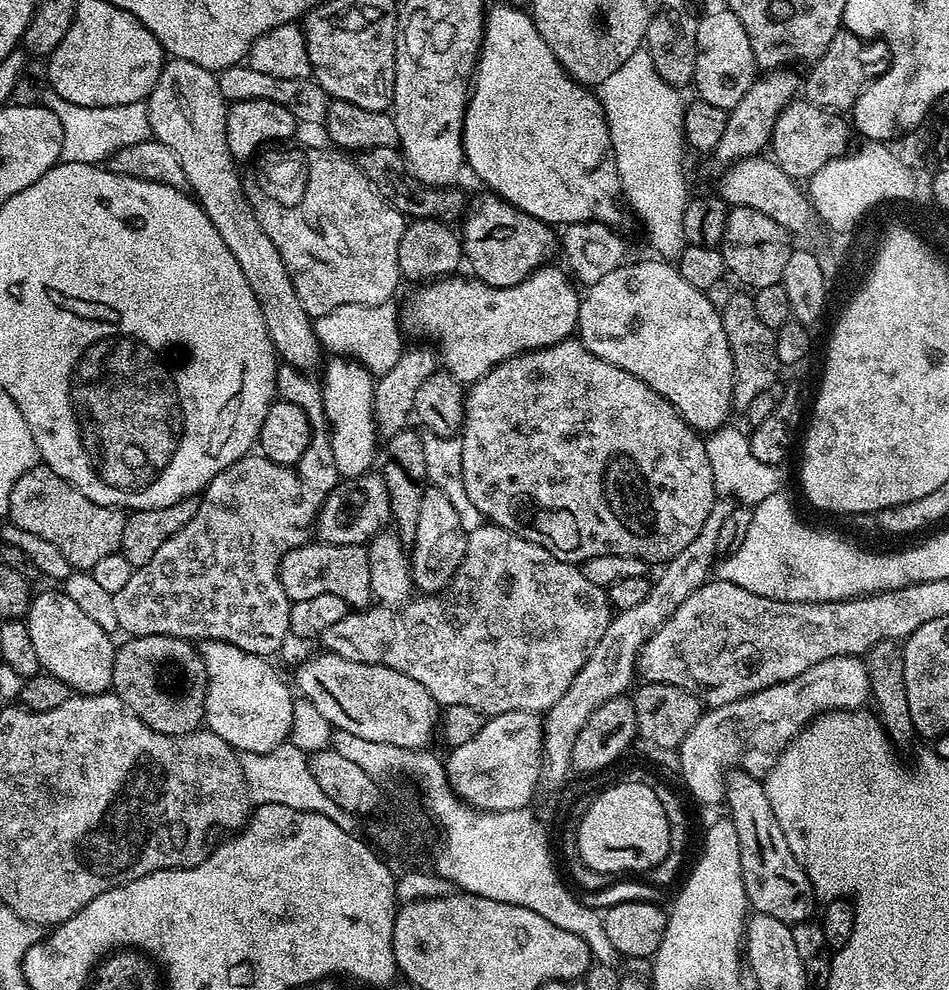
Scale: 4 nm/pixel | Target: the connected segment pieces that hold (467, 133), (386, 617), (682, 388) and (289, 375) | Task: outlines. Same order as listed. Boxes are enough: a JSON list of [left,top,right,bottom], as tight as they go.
[[464,4,622,226],[318,522,614,717],[576,258,734,434],[112,363,342,658]]

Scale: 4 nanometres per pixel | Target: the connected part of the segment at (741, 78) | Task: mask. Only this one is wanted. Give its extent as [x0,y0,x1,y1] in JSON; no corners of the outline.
[691,10,758,110]

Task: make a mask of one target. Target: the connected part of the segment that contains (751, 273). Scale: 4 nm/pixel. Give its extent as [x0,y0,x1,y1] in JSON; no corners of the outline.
[718,207,790,289]

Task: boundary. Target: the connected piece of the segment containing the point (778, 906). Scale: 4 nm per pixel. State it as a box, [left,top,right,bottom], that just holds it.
[723,771,813,926]

